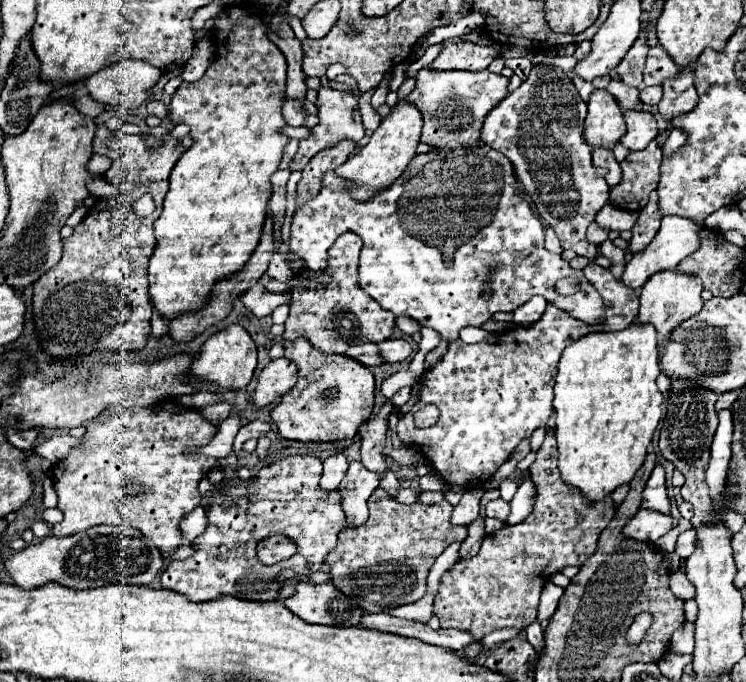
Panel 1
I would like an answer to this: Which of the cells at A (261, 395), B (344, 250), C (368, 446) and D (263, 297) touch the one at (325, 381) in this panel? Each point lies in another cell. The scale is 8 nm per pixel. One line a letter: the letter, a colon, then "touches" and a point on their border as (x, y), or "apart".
A: touches (297, 374)
B: touches (313, 346)
C: touches (360, 425)
D: apart

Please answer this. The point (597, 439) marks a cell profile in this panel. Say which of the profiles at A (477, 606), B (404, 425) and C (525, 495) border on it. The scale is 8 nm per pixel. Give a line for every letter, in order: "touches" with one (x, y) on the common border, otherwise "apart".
A: touches (569, 483)
B: touches (569, 344)
C: apart

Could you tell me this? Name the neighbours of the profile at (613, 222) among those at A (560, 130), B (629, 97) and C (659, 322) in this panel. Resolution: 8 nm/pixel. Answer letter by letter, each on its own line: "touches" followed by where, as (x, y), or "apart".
A: touches (598, 211)
B: apart
C: apart

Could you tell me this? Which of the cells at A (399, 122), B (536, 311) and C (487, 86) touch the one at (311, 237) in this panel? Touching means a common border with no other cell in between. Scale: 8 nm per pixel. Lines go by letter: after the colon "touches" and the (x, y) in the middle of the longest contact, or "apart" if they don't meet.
A: touches (375, 192)
B: touches (531, 297)
C: touches (450, 149)

